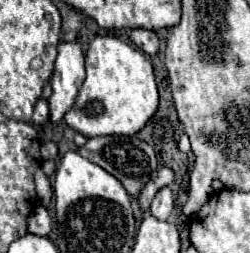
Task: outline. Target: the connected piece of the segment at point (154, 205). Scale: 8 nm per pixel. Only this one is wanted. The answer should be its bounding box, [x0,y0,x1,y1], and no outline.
[151,188,175,220]

